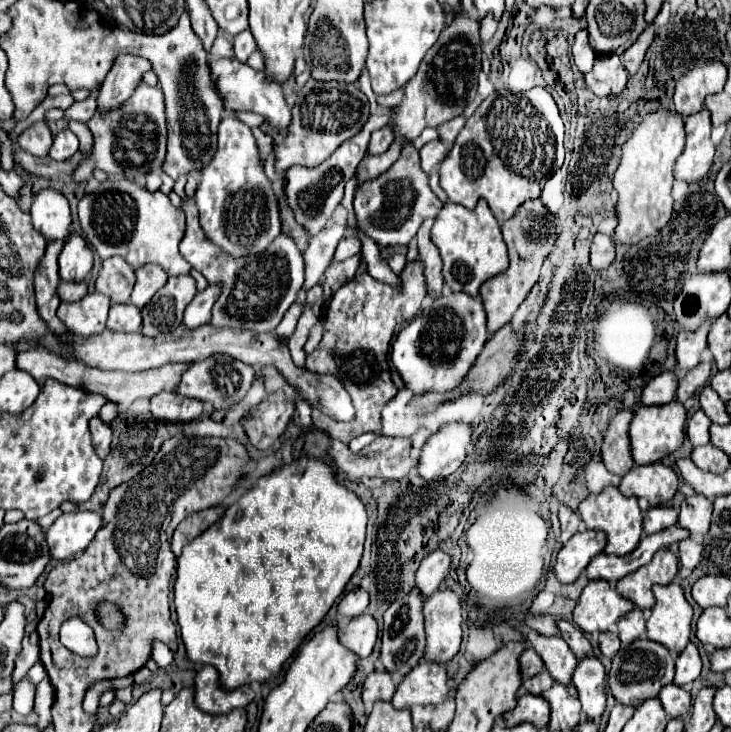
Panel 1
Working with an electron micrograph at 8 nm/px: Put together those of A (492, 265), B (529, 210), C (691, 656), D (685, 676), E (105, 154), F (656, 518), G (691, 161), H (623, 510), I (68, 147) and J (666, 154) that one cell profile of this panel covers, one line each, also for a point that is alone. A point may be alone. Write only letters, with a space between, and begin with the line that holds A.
A
B
C D
E
F
G
H
I
J

